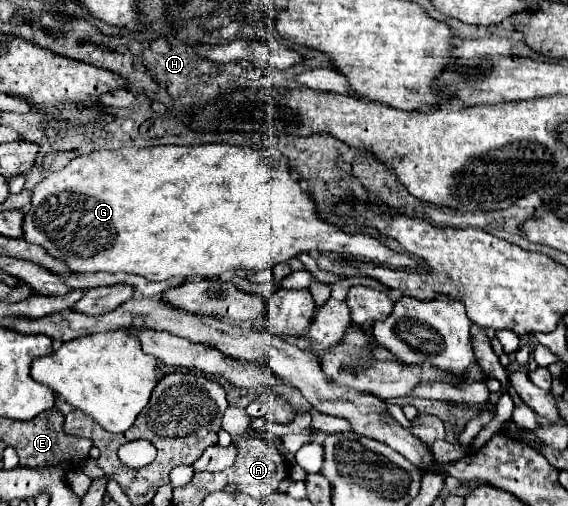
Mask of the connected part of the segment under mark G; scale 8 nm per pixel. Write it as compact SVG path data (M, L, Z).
M204 144L204 146L152 146L152 148L120 148L120 150L100 150L82 154L70 160L70 164L60 172L50 172L32 194L32 208L26 212L24 218L24 240L30 244L44 246L52 256L66 260L68 268L72 272L128 272L144 276L146 280L168 280L172 276L182 278L212 278L220 276L230 270L268 270L276 264L286 264L290 258L296 258L302 252L318 252L318 254L336 254L336 256L354 256L354 258L370 258L378 260L380 264L386 264L390 268L412 268L416 270L418 264L388 246L384 246L380 240L372 238L370 234L348 234L336 228L334 224L322 220L316 212L314 198L302 188L302 184L292 178L290 164L284 154L280 154L276 148L262 148L254 150L248 146L228 146L228 144Z

